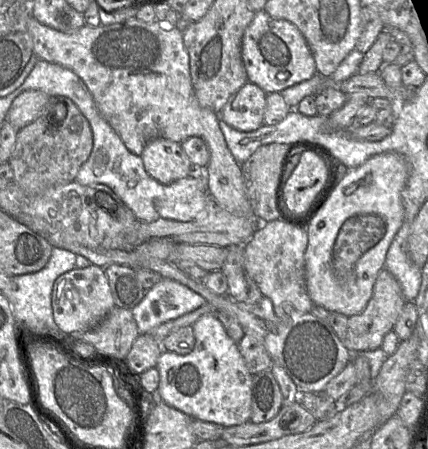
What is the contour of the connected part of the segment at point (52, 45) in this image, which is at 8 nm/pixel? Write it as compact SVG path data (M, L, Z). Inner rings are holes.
M32 16L29 19L29 32L33 40L33 53L39 59L70 69L84 81L99 113L131 153L141 155L146 144L157 138L179 144L192 136L202 138L209 149L209 162L204 169L207 192L228 212L239 217L258 219L246 195L240 164L232 156L219 128L219 114L202 107L195 96L189 54L180 29L169 22L144 22L134 17L109 26L92 27L85 24L75 32L64 33L40 23Z

